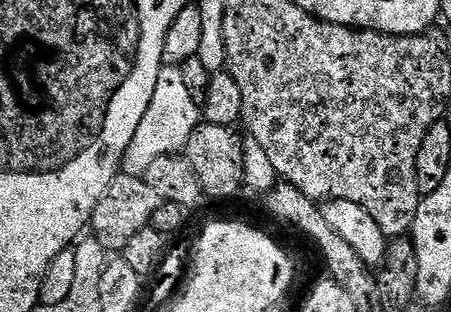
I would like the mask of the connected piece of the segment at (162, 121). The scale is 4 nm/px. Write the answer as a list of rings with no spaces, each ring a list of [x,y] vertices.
[[[173,65],[162,67],[159,80],[155,82],[155,95],[151,95],[147,115],[143,115],[139,131],[135,131],[135,139],[131,139],[123,155],[120,172],[144,178],[147,167],[151,167],[155,159],[172,153],[180,154],[187,139],[191,139],[191,131],[195,131],[195,127],[202,124],[202,121],[202,110],[195,103],[195,99],[191,99],[191,91],[187,91],[187,83],[183,83],[180,68]]]

